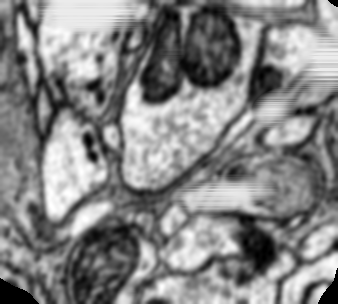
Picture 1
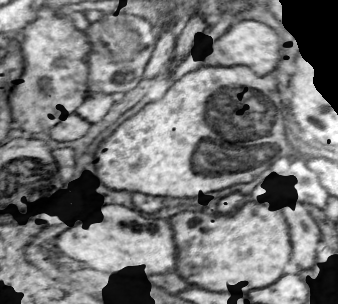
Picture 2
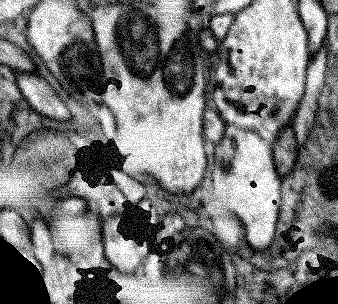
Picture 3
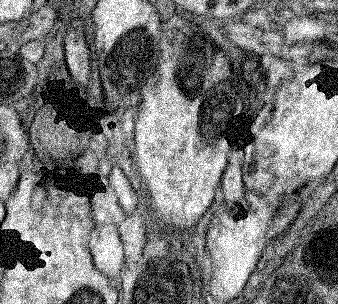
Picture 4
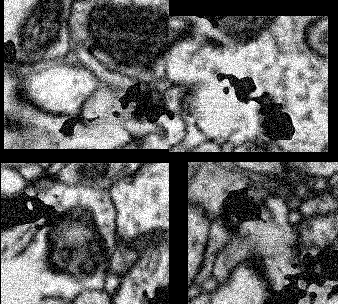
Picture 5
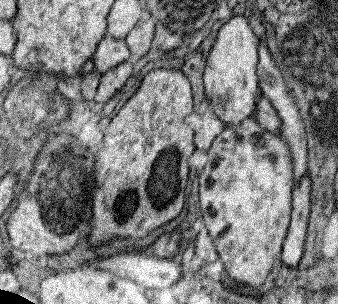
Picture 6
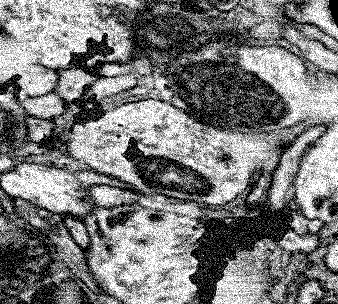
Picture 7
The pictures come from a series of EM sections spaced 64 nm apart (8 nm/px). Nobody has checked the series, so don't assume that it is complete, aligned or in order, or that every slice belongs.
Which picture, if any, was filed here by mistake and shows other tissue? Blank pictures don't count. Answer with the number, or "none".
5

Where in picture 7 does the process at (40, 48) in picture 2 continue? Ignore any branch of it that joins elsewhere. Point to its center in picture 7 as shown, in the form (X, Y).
(35, 81)

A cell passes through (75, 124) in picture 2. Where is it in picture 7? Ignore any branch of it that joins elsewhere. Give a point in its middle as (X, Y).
(47, 107)

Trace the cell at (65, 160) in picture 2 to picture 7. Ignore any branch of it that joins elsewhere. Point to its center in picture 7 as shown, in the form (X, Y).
(37, 130)

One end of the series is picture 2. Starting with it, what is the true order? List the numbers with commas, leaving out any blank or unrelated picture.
2, 1, 3, 4, 6, 7

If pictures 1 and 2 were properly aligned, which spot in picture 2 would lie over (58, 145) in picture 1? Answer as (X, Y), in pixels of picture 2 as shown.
(125, 257)

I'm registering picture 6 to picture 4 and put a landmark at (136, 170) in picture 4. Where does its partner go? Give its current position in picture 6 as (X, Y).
(121, 109)

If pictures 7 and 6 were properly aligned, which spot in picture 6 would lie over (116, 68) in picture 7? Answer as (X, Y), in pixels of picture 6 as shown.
(92, 78)

